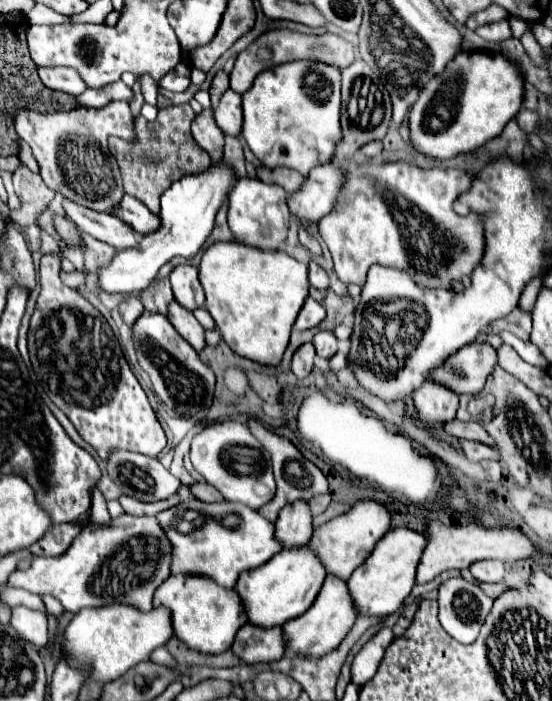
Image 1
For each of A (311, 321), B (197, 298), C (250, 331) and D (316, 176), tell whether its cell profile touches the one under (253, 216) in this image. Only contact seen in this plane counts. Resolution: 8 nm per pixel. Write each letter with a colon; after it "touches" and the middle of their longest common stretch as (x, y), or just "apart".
A: apart
B: apart
C: touches (257, 247)
D: touches (288, 208)

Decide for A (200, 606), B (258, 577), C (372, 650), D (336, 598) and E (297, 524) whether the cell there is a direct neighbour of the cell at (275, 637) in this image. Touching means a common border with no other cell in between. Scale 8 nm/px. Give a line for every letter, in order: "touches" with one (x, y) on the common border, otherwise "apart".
A: touches (235, 634)
B: touches (264, 626)
C: apart
D: touches (284, 638)
E: apart

